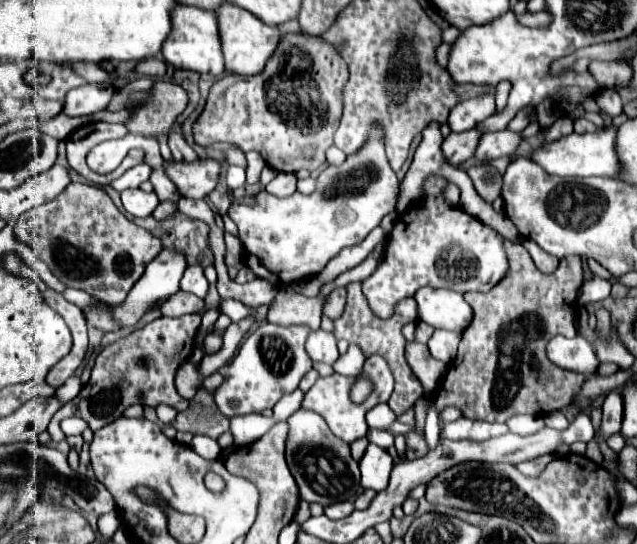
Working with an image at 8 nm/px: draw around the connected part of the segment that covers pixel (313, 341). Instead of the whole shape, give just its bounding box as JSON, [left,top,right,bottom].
[306,329,338,365]

